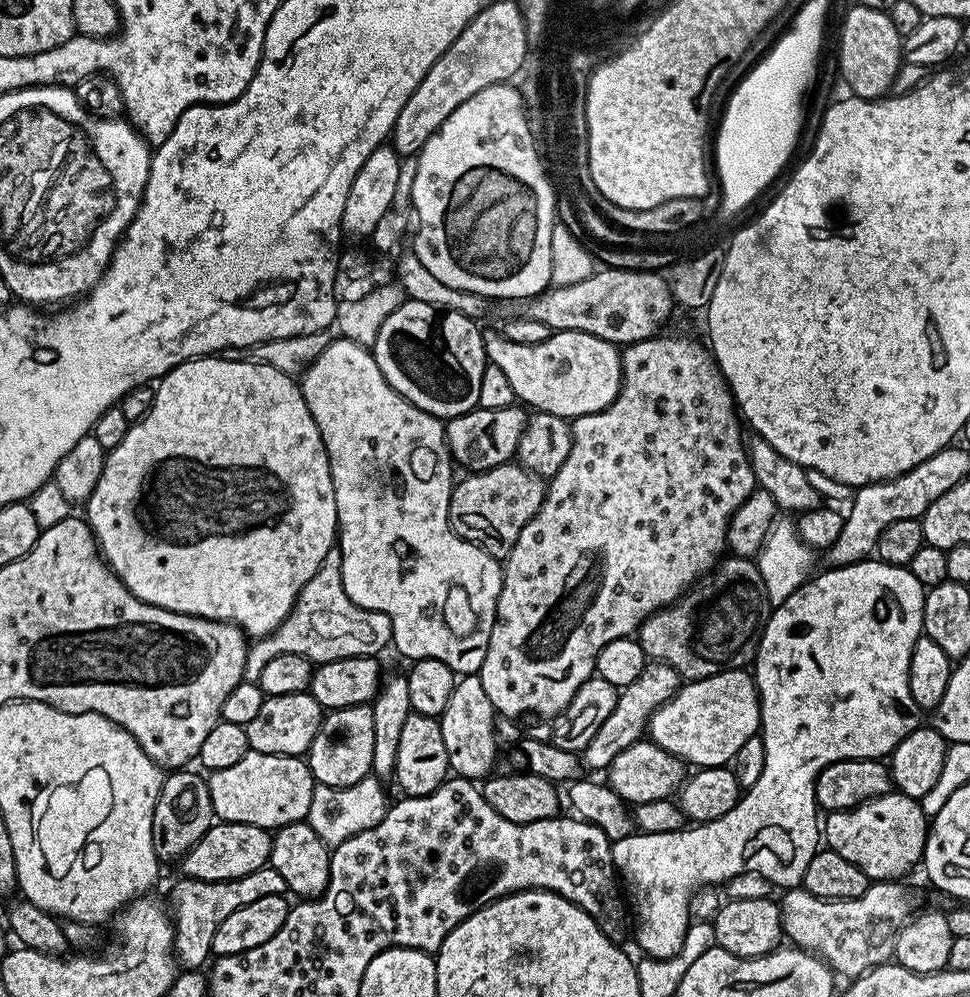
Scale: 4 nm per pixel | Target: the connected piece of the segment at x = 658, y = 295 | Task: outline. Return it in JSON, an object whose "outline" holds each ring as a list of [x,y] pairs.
{"outline":[[[604,266],[582,282],[561,288],[552,286],[527,300],[506,300],[502,308],[505,317],[534,318],[534,322],[546,322],[553,332],[585,332],[611,344],[627,346],[657,335],[671,318],[672,286],[662,277],[660,272],[631,272]]]}

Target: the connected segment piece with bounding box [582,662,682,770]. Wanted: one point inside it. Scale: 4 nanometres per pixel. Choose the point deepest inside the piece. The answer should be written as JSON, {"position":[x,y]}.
{"position":[635,704]}

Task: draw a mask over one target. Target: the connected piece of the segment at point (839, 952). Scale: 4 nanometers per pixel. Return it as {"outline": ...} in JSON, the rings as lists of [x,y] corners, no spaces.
{"outline":[[[872,882],[869,883],[866,894],[858,898],[846,898],[845,900],[823,900],[814,894],[810,894],[802,886],[787,889],[784,897],[779,897],[780,927],[783,935],[788,936],[793,945],[803,948],[804,951],[820,957],[829,965],[833,973],[840,972],[847,978],[855,978],[863,972],[869,972],[877,968],[879,964],[887,964],[893,959],[896,951],[896,936],[901,928],[908,923],[913,915],[912,896],[903,888],[900,882]]]}

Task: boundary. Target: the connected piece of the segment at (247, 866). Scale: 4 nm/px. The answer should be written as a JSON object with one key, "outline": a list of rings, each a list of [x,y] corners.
{"outline":[[[242,822],[226,824],[213,823],[206,834],[179,861],[183,875],[189,880],[205,880],[206,882],[222,882],[234,878],[246,878],[246,874],[254,874],[254,870],[265,867],[270,858],[273,833],[267,828],[246,826]]]}

